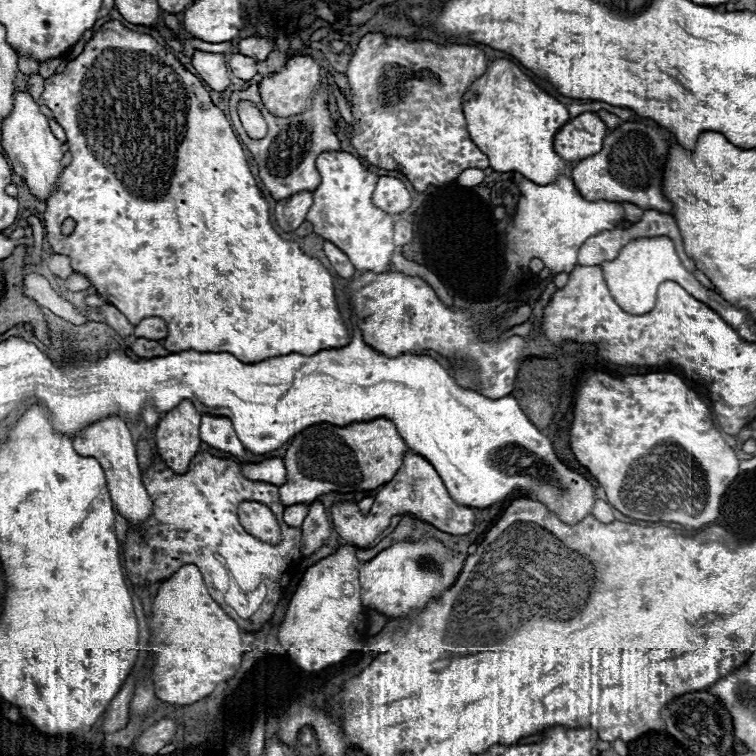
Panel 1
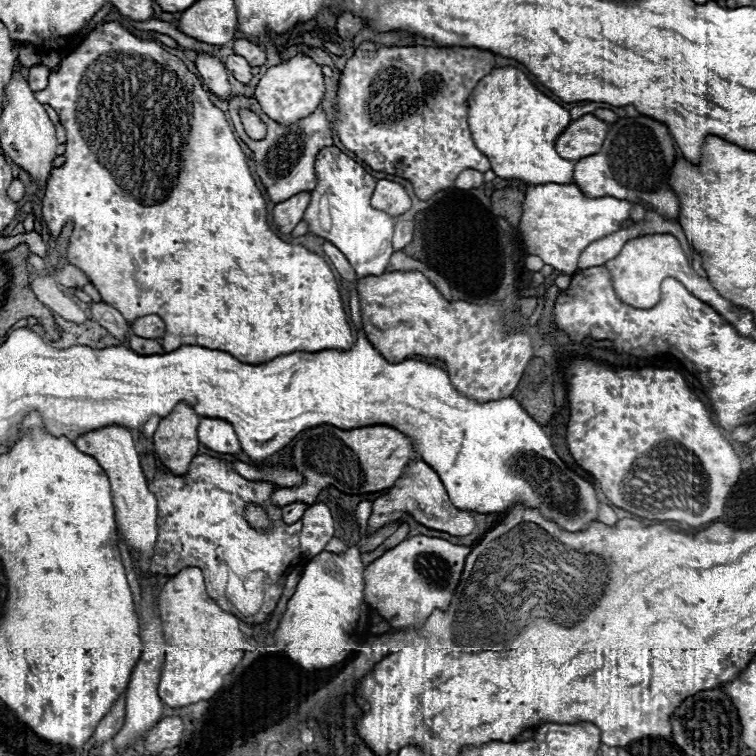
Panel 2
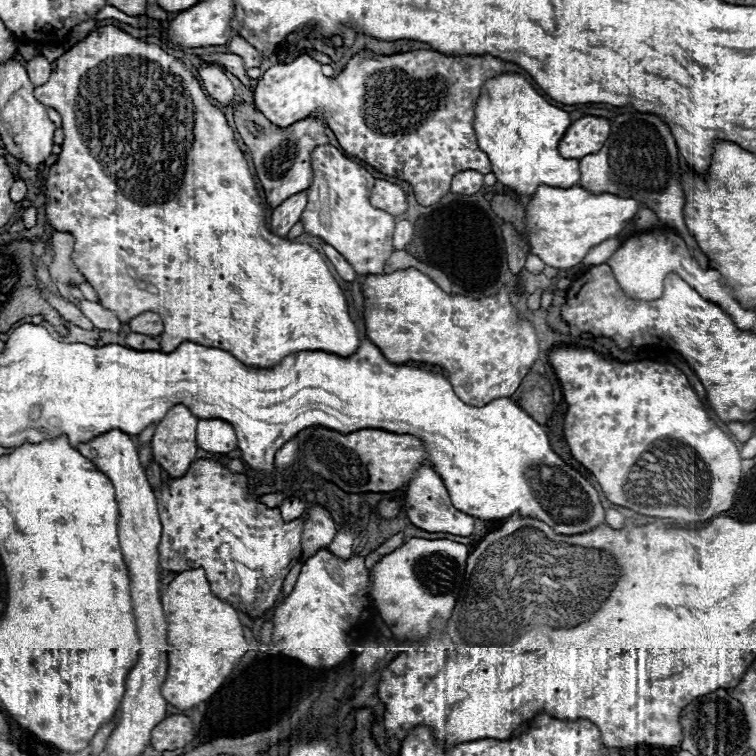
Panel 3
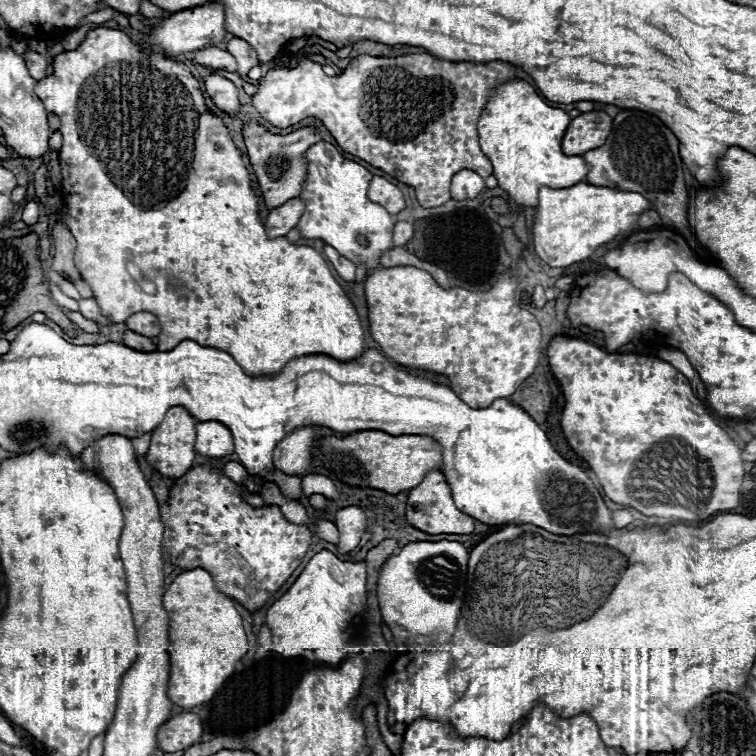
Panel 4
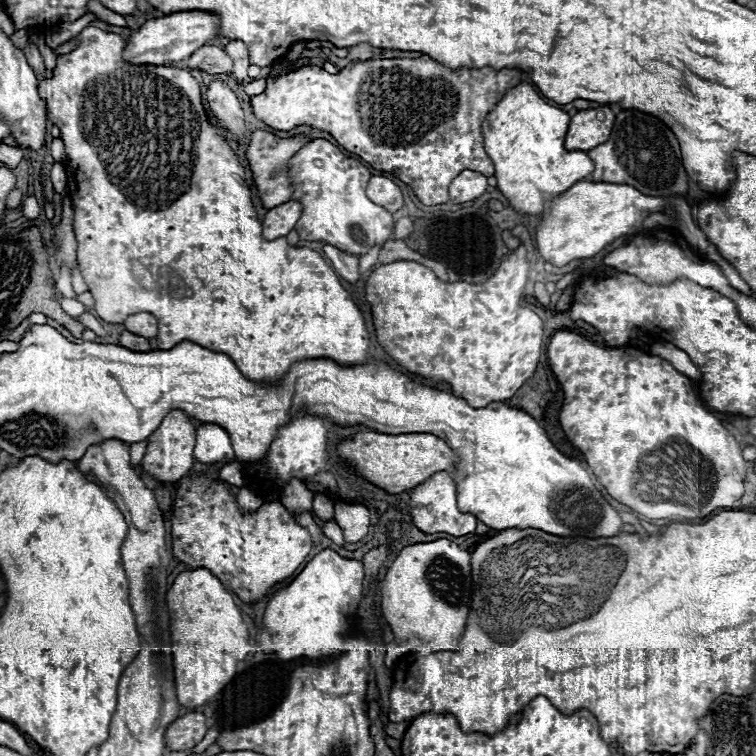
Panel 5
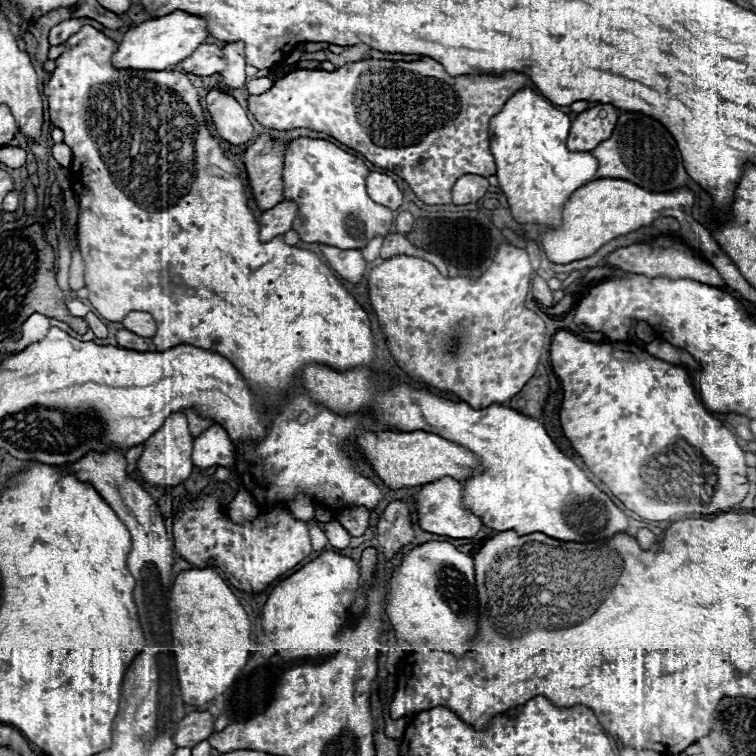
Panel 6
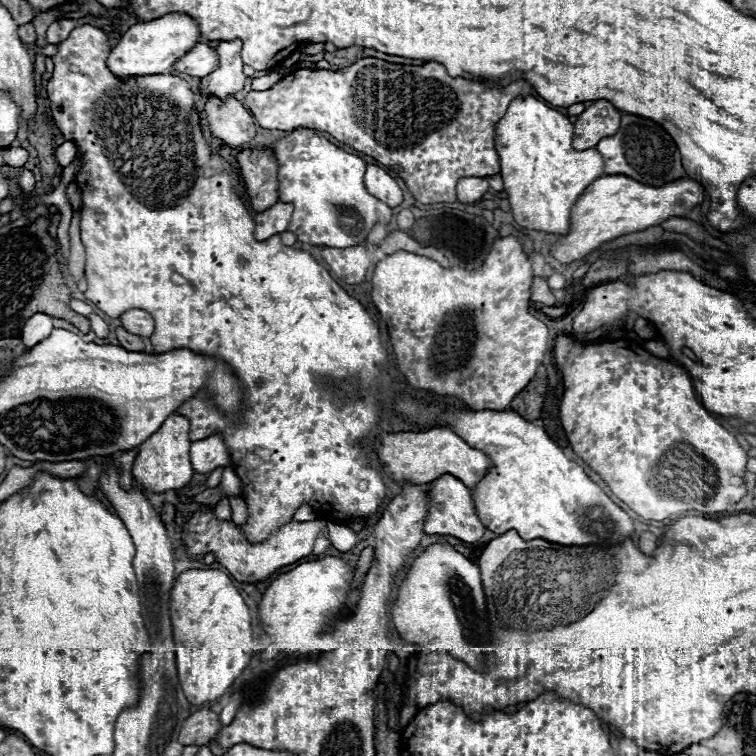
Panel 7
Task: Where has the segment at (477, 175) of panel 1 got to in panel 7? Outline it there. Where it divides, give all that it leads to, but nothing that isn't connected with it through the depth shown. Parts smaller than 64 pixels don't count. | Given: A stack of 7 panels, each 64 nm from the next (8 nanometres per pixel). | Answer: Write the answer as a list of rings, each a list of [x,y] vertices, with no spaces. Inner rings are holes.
[[[460,178],[456,186],[456,198],[462,204],[474,204],[482,200],[482,196],[488,192],[488,180],[486,178]]]

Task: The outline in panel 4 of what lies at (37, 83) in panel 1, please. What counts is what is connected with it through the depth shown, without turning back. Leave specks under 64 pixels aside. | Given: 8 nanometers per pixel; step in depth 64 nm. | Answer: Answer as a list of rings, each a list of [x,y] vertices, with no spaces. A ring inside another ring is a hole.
[[[26,52],[24,54],[24,60],[26,60],[26,66],[28,66],[30,76],[34,80],[42,80],[42,78],[48,76],[48,72],[46,72],[48,64],[46,64],[46,58],[44,56],[40,56],[38,52]]]

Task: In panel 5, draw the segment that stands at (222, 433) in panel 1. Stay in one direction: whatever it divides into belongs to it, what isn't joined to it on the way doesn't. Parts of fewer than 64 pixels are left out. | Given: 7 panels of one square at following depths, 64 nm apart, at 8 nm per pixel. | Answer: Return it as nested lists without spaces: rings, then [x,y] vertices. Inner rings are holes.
[[[202,424],[196,430],[194,458],[200,462],[222,462],[234,456],[228,432],[218,424]]]

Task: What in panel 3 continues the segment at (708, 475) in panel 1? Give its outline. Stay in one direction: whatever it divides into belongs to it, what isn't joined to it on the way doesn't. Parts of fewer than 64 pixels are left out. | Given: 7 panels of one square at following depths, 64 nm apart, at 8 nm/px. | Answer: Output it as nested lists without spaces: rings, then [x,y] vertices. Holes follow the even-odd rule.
[[[554,348],[550,352],[550,364],[556,370],[560,384],[564,388],[564,398],[568,404],[568,412],[564,418],[564,436],[566,442],[570,446],[572,456],[588,470],[596,476],[602,492],[606,494],[606,498],[618,506],[630,508],[638,514],[644,516],[654,516],[654,518],[672,518],[678,520],[680,524],[690,524],[690,522],[704,522],[708,518],[714,518],[726,510],[732,508],[732,500],[734,500],[734,492],[742,480],[742,470],[740,470],[740,452],[734,446],[734,442],[730,440],[730,436],[726,436],[708,416],[704,404],[700,402],[698,394],[690,388],[688,378],[672,364],[660,364],[660,362],[652,362],[652,360],[640,360],[640,362],[616,362],[616,360],[604,360],[600,358],[600,354],[592,352],[592,350],[584,350],[584,348]]]

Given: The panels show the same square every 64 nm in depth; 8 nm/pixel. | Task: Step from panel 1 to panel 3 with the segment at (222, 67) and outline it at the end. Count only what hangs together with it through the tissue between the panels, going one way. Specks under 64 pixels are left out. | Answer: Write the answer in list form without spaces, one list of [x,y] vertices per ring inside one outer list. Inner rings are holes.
[[[200,62],[198,74],[200,74],[200,80],[204,82],[206,92],[214,100],[218,100],[220,104],[230,104],[234,100],[234,86],[224,74],[222,66],[212,64],[212,62]]]

